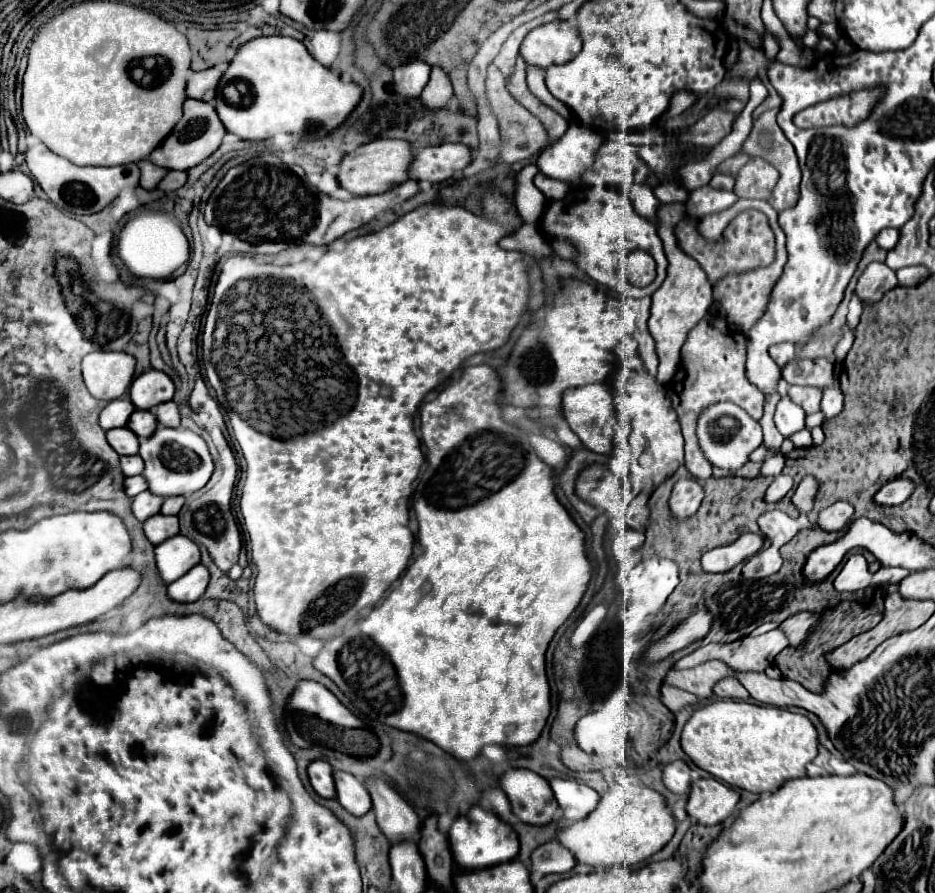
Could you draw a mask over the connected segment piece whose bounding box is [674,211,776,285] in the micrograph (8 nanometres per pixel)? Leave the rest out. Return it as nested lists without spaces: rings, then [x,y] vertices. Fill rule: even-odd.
[[[744,211],[740,213],[726,229],[724,233],[724,243],[722,245],[714,245],[710,241],[706,241],[702,235],[698,235],[696,229],[696,221],[694,219],[682,219],[682,223],[678,223],[674,227],[674,235],[678,239],[680,249],[690,255],[692,259],[698,261],[698,265],[704,269],[704,273],[708,275],[708,279],[712,281],[712,285],[724,277],[728,277],[730,273],[746,273],[746,271],[754,271],[758,267],[766,267],[774,261],[774,233],[766,221],[766,217],[760,211]]]

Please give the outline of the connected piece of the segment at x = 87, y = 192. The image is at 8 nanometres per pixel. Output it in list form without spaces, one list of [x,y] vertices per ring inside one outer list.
[[[42,143],[26,151],[26,165],[32,177],[42,187],[42,191],[48,195],[48,199],[60,211],[74,213],[74,215],[90,215],[102,211],[112,199],[116,199],[122,187],[138,187],[138,179],[140,179],[140,169],[136,163],[126,163],[118,167],[78,167],[68,159],[54,155]]]

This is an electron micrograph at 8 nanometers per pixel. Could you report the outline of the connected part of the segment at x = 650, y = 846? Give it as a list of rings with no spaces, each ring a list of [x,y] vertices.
[[[628,785],[604,793],[598,807],[584,821],[576,821],[560,829],[556,833],[556,841],[564,845],[578,863],[590,867],[630,867],[660,851],[672,839],[674,827],[674,817],[666,809],[662,795],[642,785]]]

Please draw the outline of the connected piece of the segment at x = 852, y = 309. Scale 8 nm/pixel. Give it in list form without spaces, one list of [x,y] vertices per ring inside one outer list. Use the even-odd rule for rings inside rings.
[[[854,293],[849,303],[849,312],[847,315],[848,325],[855,336],[856,328],[862,314],[862,304],[859,297]]]

